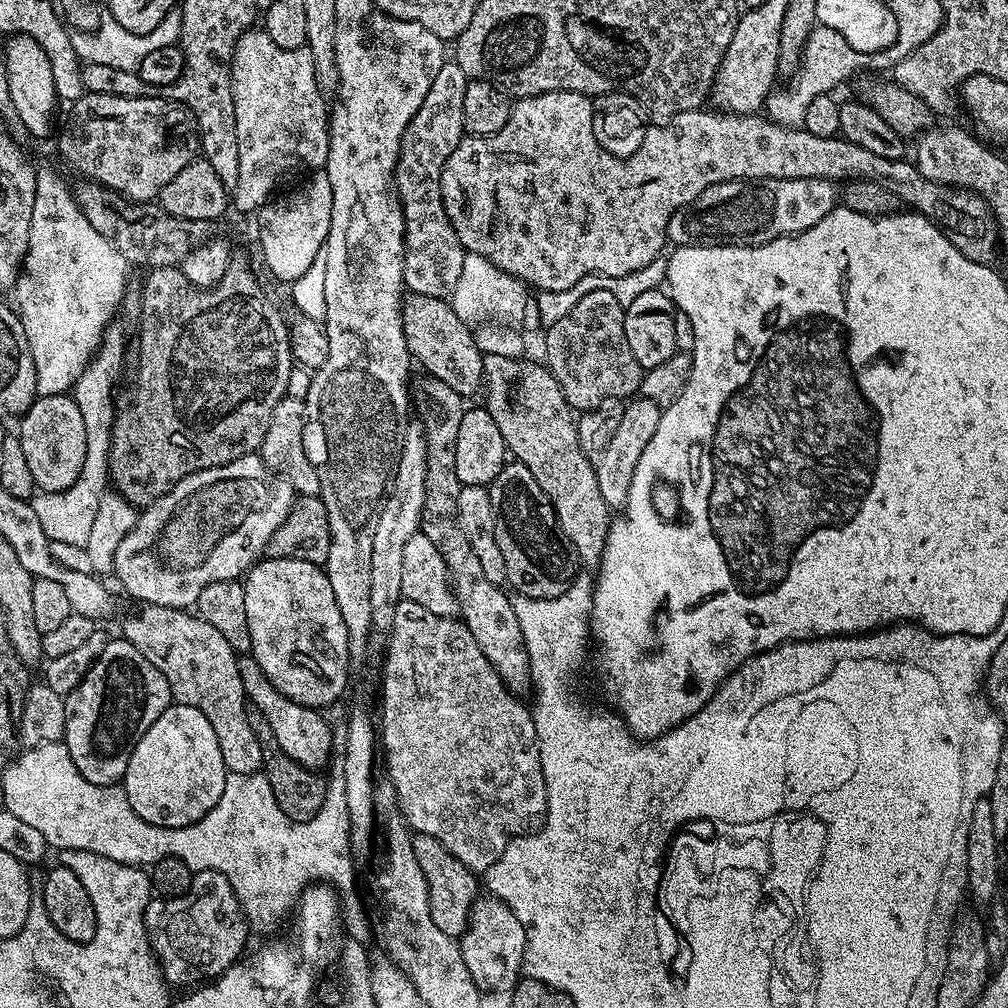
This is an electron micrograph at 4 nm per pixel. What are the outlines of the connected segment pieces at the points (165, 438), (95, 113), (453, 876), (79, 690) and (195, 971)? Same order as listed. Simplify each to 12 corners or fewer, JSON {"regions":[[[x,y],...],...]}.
{"regions":[[[153,268],[111,487],[259,453],[288,324],[255,274]],[[85,91],[60,156],[85,181],[152,202],[198,156],[191,112]],[[412,836],[430,918],[463,936],[478,899],[477,873],[438,838]],[[109,639],[64,697],[86,782],[123,781],[173,703],[158,666]],[[222,872],[153,898],[144,927],[169,985],[215,981],[250,921]]]}

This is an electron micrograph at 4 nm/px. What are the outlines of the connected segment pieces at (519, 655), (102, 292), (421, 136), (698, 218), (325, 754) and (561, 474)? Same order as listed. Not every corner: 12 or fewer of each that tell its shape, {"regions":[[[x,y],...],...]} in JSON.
{"regions":[[[420,374],[420,531],[446,562],[459,619],[513,696],[532,691],[509,593],[456,521],[465,397]],[[36,174],[18,315],[37,393],[96,355],[130,265]],[[434,74],[400,139],[404,286],[451,297],[465,250],[440,179],[468,76]],[[731,180],[670,218],[685,244],[765,244],[822,222],[831,180]],[[250,654],[238,659],[248,704],[294,762],[324,770],[332,728],[282,694]],[[485,355],[483,403],[599,569],[610,509],[543,363]]]}

